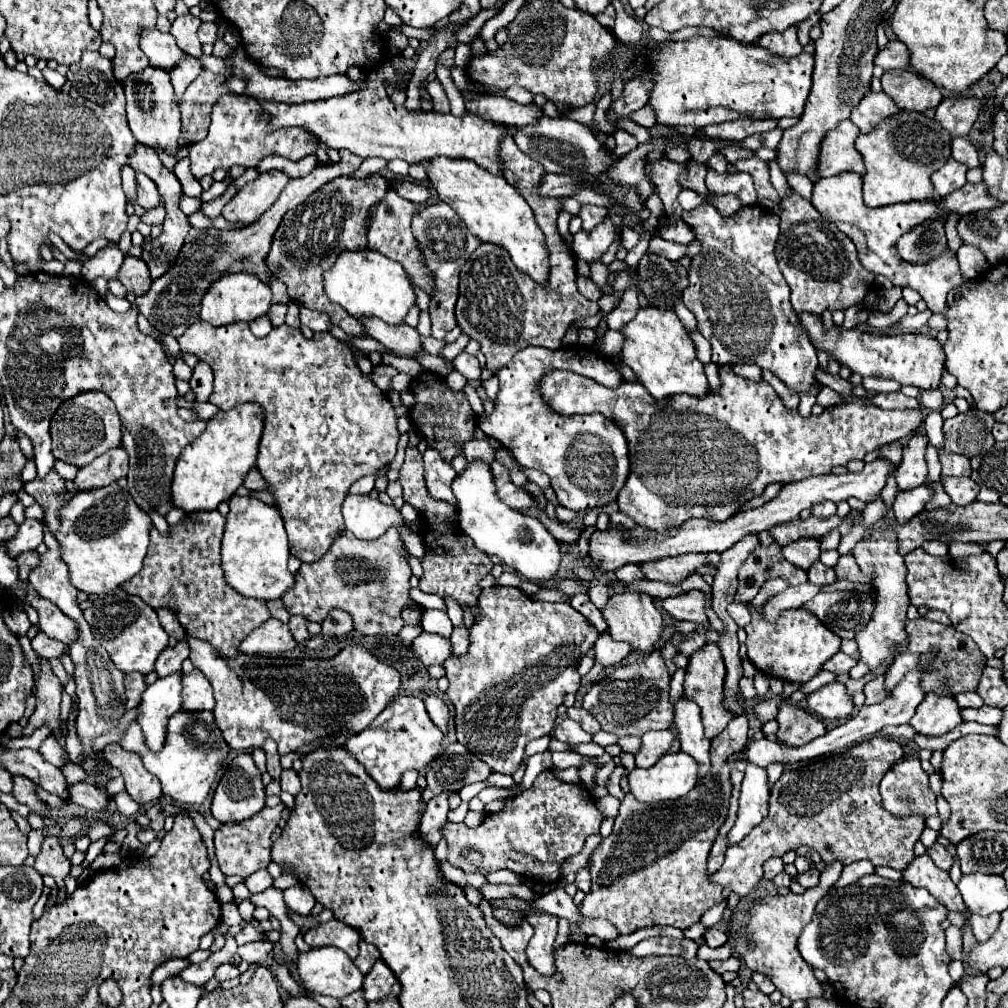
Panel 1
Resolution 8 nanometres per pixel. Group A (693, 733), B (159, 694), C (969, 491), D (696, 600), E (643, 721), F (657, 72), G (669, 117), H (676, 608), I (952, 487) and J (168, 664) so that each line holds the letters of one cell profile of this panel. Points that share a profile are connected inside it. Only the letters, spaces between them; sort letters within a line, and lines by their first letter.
A
B
C I
D H
E
F G
J

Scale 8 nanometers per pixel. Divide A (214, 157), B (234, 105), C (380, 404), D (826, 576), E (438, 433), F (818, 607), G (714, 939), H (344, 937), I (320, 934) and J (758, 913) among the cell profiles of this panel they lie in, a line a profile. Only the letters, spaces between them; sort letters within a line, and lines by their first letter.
A B
C
D
E
F
G
H I
J

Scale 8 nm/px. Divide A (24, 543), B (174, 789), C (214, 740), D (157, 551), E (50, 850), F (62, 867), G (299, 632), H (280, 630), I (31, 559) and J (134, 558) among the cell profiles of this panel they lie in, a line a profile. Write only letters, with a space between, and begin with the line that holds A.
A
B C
D
E F
G
H
I
J

